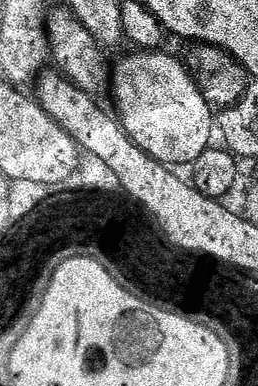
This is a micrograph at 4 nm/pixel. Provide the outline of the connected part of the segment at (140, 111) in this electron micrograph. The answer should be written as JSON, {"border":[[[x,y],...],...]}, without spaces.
{"border":[[[138,49],[133,52],[135,55],[120,60],[115,67],[113,64],[112,91],[114,87],[114,103],[118,106],[116,115],[132,143],[155,161],[167,165],[175,165],[174,163],[191,165],[197,160],[198,155],[211,146],[210,130],[215,130],[216,119],[210,104],[194,84],[194,78],[190,76],[185,62],[181,58],[173,59],[164,52],[162,49],[152,51]]]}

